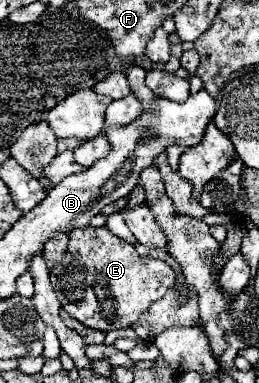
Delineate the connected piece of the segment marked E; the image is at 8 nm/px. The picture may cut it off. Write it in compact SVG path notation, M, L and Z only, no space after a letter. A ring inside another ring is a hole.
M84 227L84 229L74 229L70 233L68 251L66 251L62 263L52 269L50 279L52 279L54 287L60 289L62 299L64 299L62 307L70 317L78 319L86 327L106 333L112 329L122 329L122 327L134 325L138 321L140 313L144 313L154 301L162 299L164 293L168 291L168 287L174 285L176 273L172 271L172 267L168 263L164 263L160 259L140 257L136 253L134 245L122 241L106 227Z

